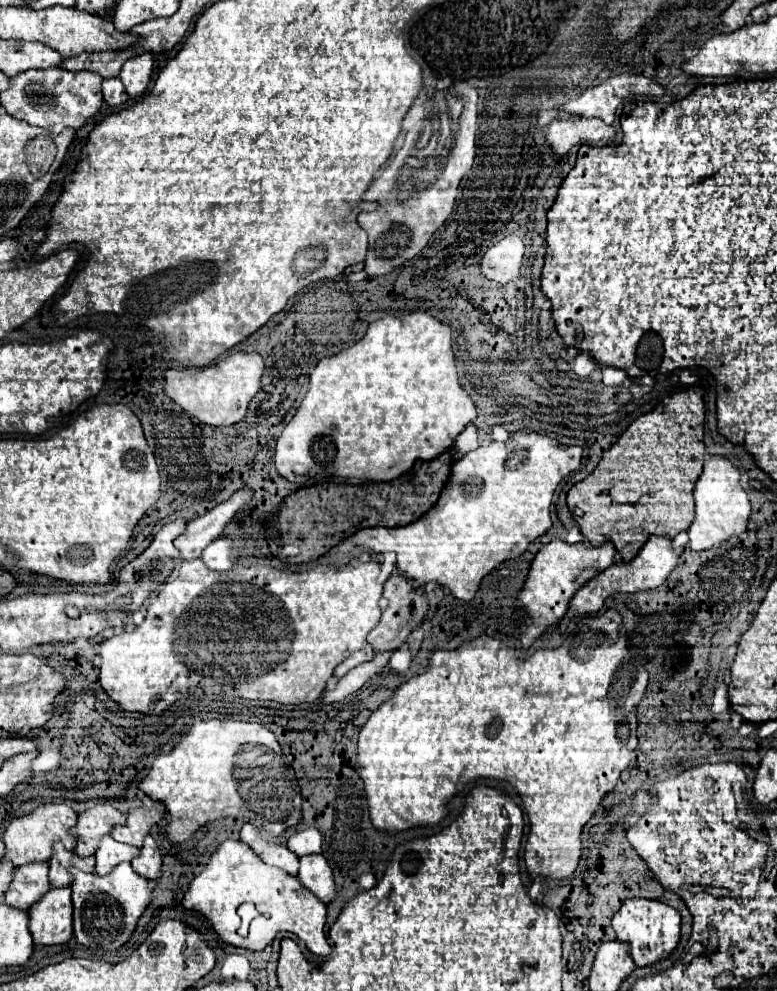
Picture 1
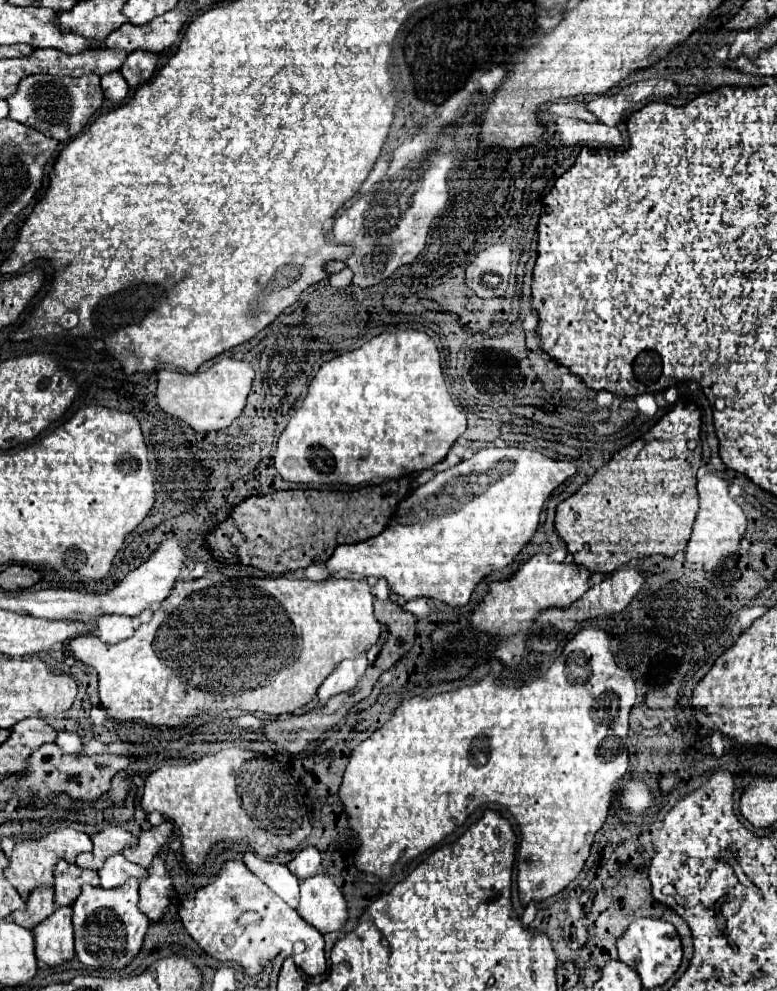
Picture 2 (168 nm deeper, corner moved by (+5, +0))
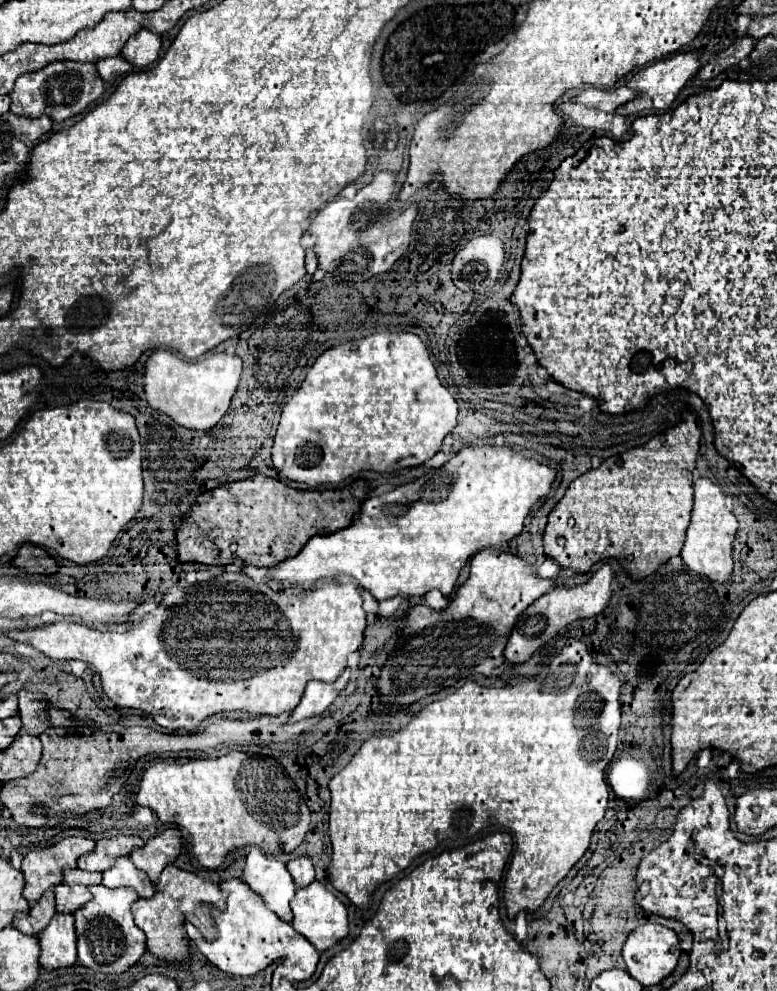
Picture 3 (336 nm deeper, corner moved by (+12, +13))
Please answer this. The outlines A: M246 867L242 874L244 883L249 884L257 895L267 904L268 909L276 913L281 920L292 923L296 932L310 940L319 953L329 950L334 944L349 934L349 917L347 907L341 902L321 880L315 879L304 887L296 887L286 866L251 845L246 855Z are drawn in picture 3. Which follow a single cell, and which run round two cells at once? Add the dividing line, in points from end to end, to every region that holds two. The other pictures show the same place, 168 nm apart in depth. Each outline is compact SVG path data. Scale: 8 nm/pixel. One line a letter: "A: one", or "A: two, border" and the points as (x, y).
A: two, border (297, 887), (289, 901), (292, 914), (291, 922)

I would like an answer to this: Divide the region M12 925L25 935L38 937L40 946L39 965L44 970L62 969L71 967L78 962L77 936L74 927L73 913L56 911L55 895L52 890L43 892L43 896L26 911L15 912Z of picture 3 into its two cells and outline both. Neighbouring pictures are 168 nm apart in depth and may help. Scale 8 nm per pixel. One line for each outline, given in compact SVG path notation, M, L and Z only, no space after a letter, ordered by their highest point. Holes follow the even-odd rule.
M52 890L43 892L43 896L26 911L15 912L12 925L25 935L39 937L40 931L47 927L52 916L56 913L55 895Z
M56 912L52 916L47 927L40 931L38 942L40 946L39 965L44 970L62 969L71 967L78 962L77 958L77 936L74 927L73 913Z

